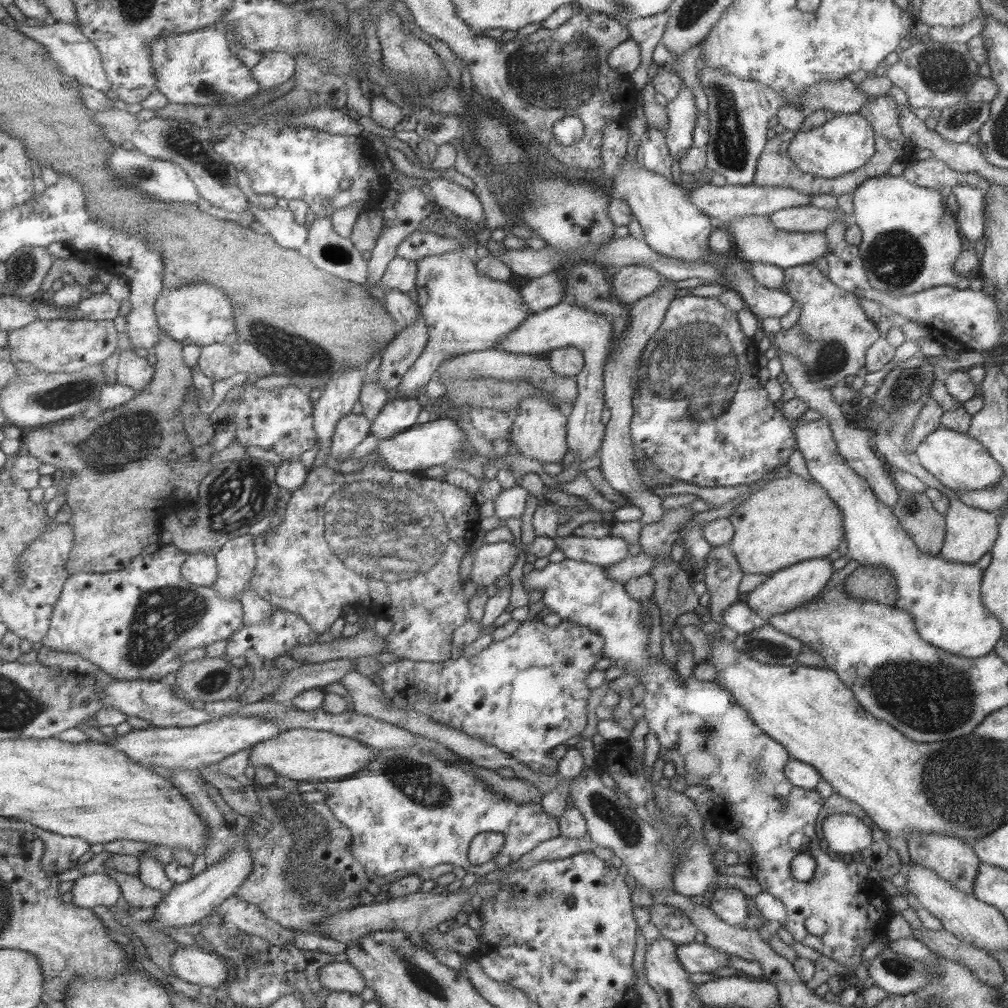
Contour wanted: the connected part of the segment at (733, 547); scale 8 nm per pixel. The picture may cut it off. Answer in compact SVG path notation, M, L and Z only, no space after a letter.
M789 474L787 477L769 481L753 491L737 508L733 508L728 517L733 525L733 537L728 546L744 574L770 575L796 562L827 557L833 550L838 550L841 540L844 539L840 512L815 481L805 481L795 474Z

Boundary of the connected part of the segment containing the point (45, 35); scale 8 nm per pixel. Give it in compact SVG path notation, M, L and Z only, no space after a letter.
M19 18L17 25L18 30L22 34L42 42L41 44L49 50L51 57L59 62L62 71L67 75L78 78L80 83L99 90L112 88L112 82L104 70L102 56L97 46L91 39L85 36L83 30L77 27L77 25L56 22L55 25L33 27L24 25L22 19Z

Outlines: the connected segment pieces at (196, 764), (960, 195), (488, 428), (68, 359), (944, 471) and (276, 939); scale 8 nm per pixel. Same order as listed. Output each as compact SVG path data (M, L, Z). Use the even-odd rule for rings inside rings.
M229 714L193 727L147 727L146 729L132 729L123 735L115 735L107 743L110 743L113 749L127 754L127 757L133 762L142 764L143 766L154 766L155 764L156 766L163 766L170 771L174 768L184 768L185 770L197 770L201 772L206 766L224 761L225 758L229 758L240 751L247 751L247 749L255 747L258 742L268 741L283 731L287 730L279 728L278 722L272 720L272 718Z
M953 185L951 194L957 201L957 212L954 214L958 229L963 238L974 244L984 232L984 193L969 185Z
M469 408L466 412L473 428L481 432L483 438L493 441L496 438L504 437L505 440L508 440L512 423L511 412L490 408Z
M77 318L39 320L31 322L9 333L8 348L11 350L12 360L15 364L21 361L31 363L39 371L48 373L77 372L86 366L102 363L119 348L119 332L113 320L89 320Z
M937 427L926 434L915 447L914 460L925 468L941 485L953 492L973 492L995 485L1003 476L1003 468L980 442L965 433L950 428Z
M229 897L219 911L218 920L224 920L243 932L260 936L271 945L287 948L295 944L295 930L269 918L262 908L239 898Z

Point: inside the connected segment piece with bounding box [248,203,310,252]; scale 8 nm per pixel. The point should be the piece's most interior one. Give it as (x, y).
(280, 222)

